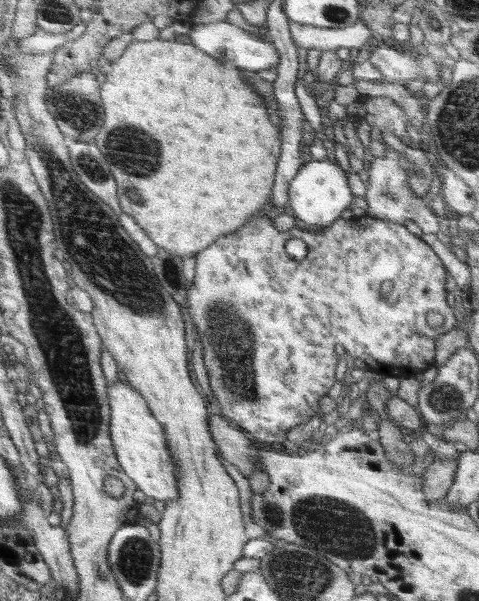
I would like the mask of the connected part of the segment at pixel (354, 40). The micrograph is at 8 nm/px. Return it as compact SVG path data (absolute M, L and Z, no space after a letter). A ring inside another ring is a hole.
M359 18L343 28L323 28L296 22L290 24L290 35L297 48L335 51L338 48L361 48L376 40L375 34Z

